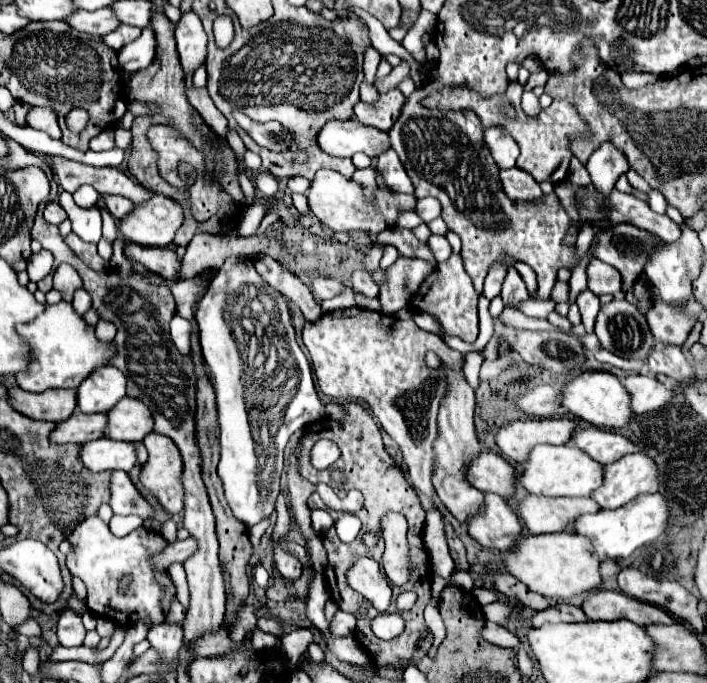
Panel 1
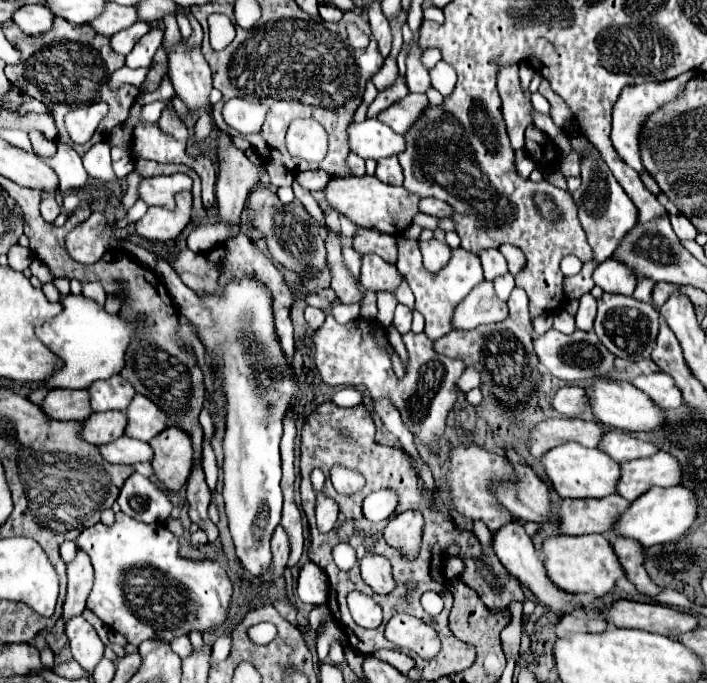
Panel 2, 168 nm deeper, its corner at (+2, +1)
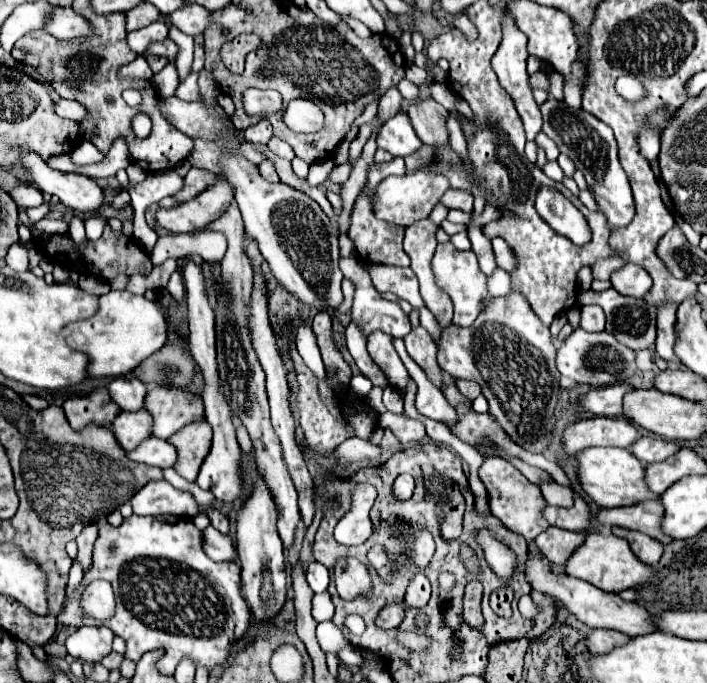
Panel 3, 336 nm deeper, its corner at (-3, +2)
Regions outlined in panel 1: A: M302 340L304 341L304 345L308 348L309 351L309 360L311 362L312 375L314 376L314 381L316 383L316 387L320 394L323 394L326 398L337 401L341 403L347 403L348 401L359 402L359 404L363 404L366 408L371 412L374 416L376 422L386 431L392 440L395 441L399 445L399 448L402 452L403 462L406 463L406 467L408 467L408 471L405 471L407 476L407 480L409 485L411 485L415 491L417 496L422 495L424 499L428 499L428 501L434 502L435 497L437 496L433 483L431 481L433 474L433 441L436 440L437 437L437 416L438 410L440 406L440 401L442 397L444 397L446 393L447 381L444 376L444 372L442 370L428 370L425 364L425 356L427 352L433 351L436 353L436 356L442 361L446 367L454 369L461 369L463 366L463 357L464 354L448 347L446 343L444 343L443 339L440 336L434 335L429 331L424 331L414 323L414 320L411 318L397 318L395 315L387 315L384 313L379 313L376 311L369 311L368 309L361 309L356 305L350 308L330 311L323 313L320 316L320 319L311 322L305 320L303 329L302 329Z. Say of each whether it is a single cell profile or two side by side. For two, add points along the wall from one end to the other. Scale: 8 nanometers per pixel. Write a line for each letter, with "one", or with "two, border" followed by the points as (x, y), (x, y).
A: one

